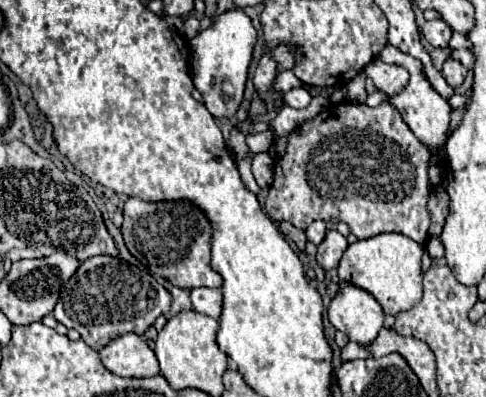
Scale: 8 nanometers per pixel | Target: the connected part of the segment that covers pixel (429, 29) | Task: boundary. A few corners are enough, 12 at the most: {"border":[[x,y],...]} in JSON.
{"border":[[432,19],[422,27],[424,37],[434,47],[448,47],[452,35],[442,19]]}

